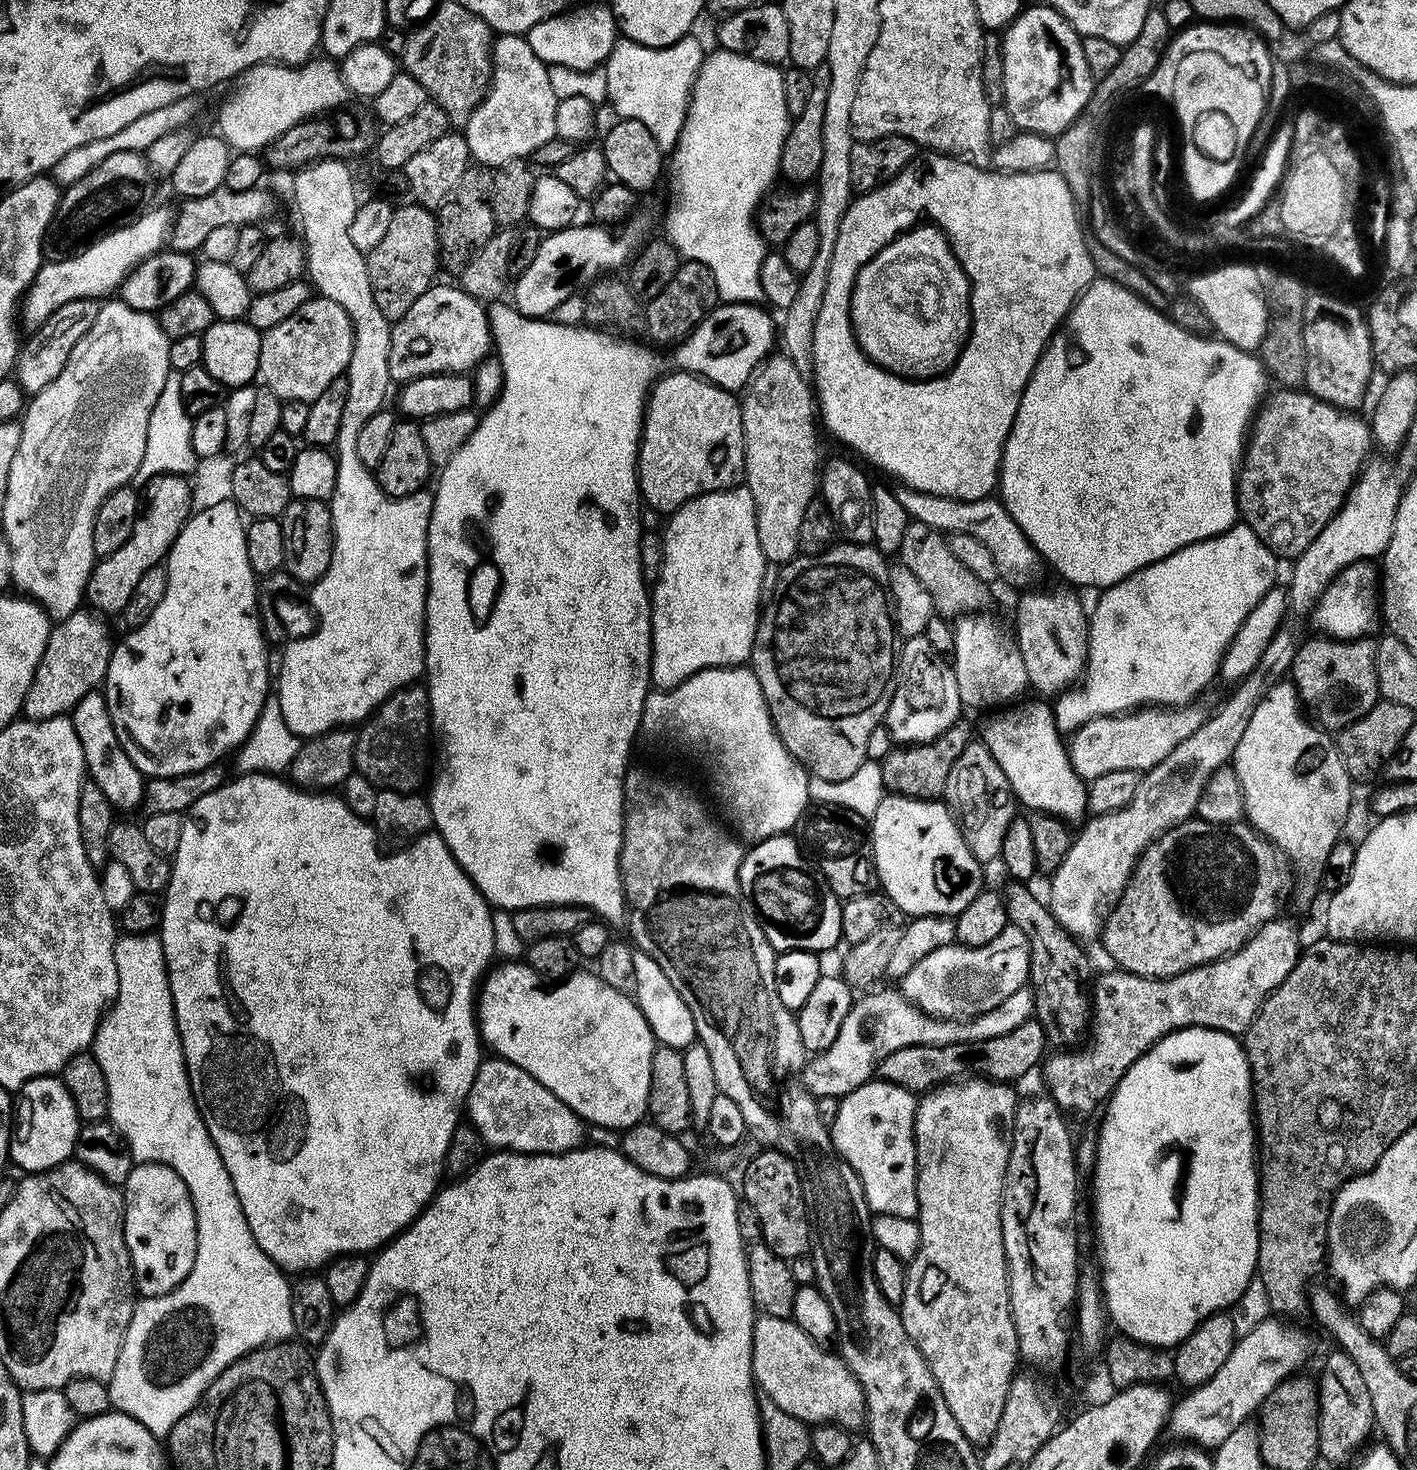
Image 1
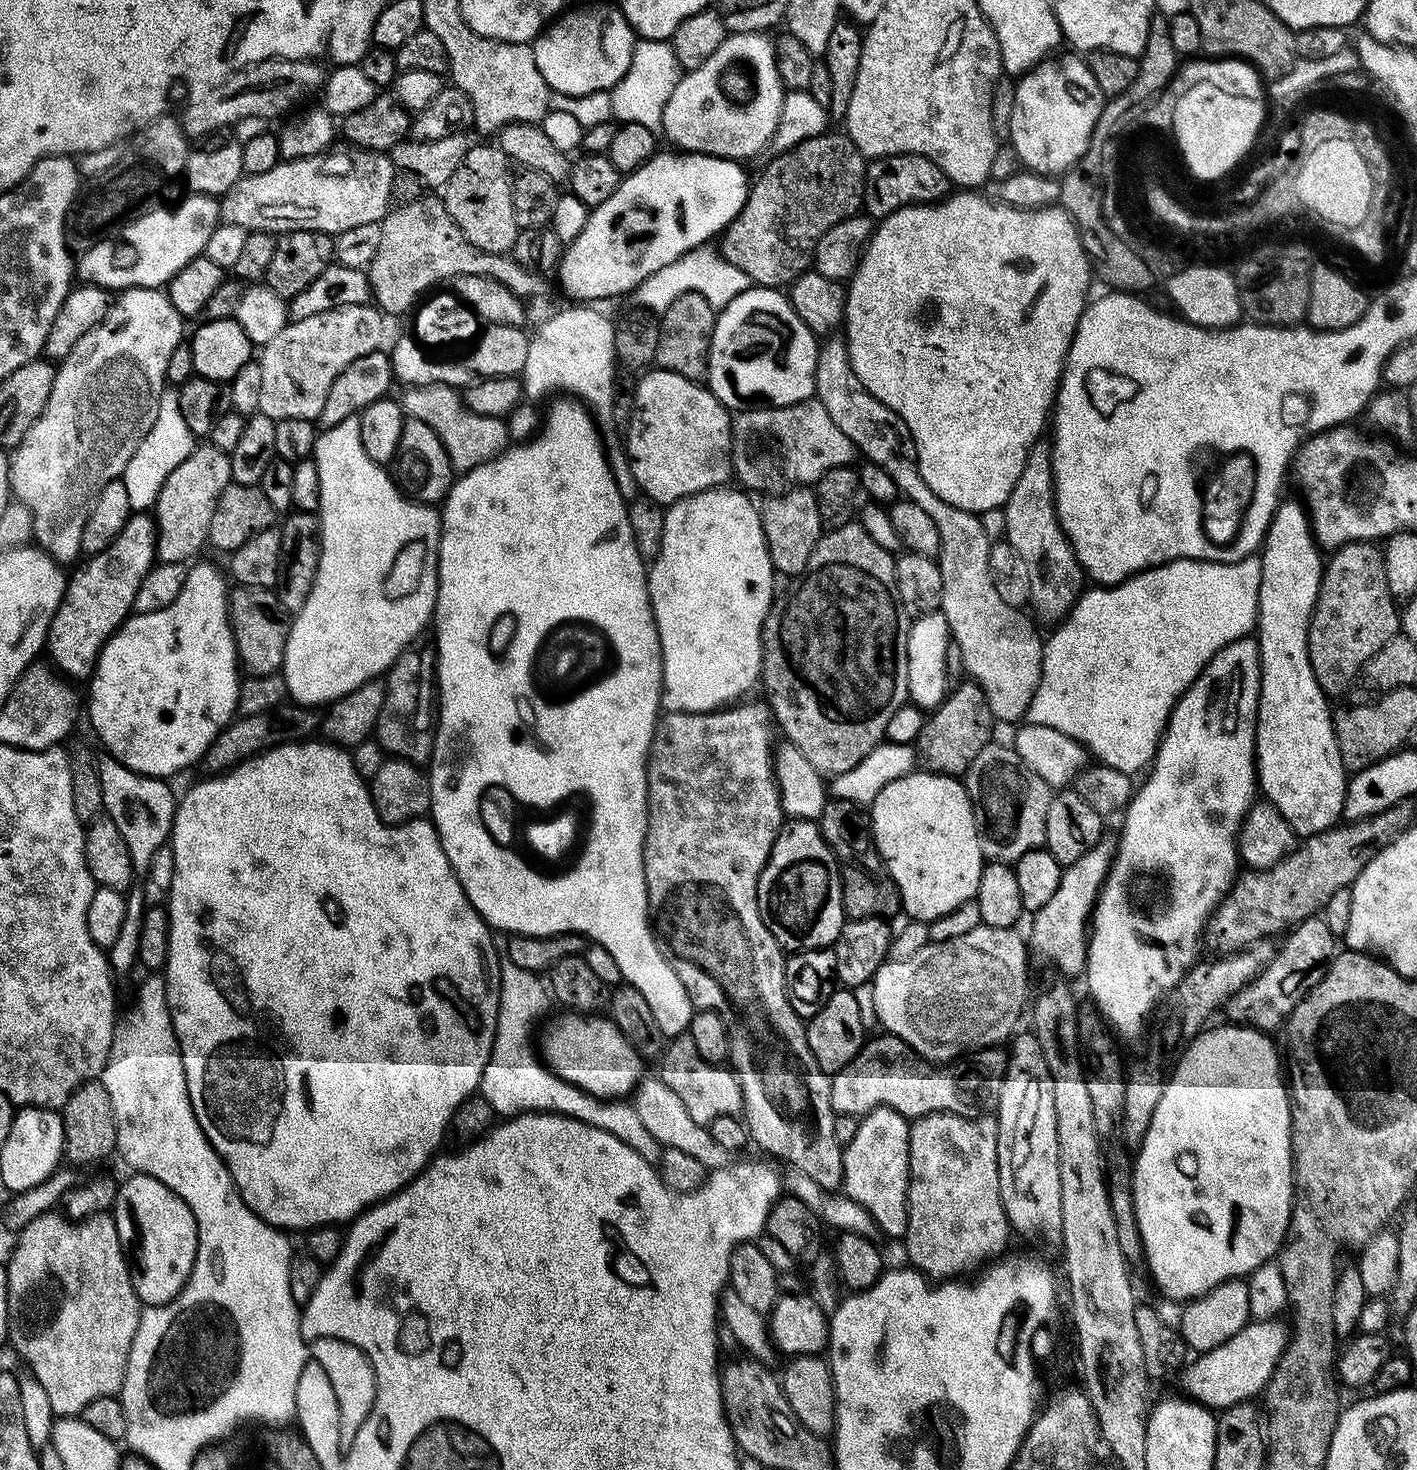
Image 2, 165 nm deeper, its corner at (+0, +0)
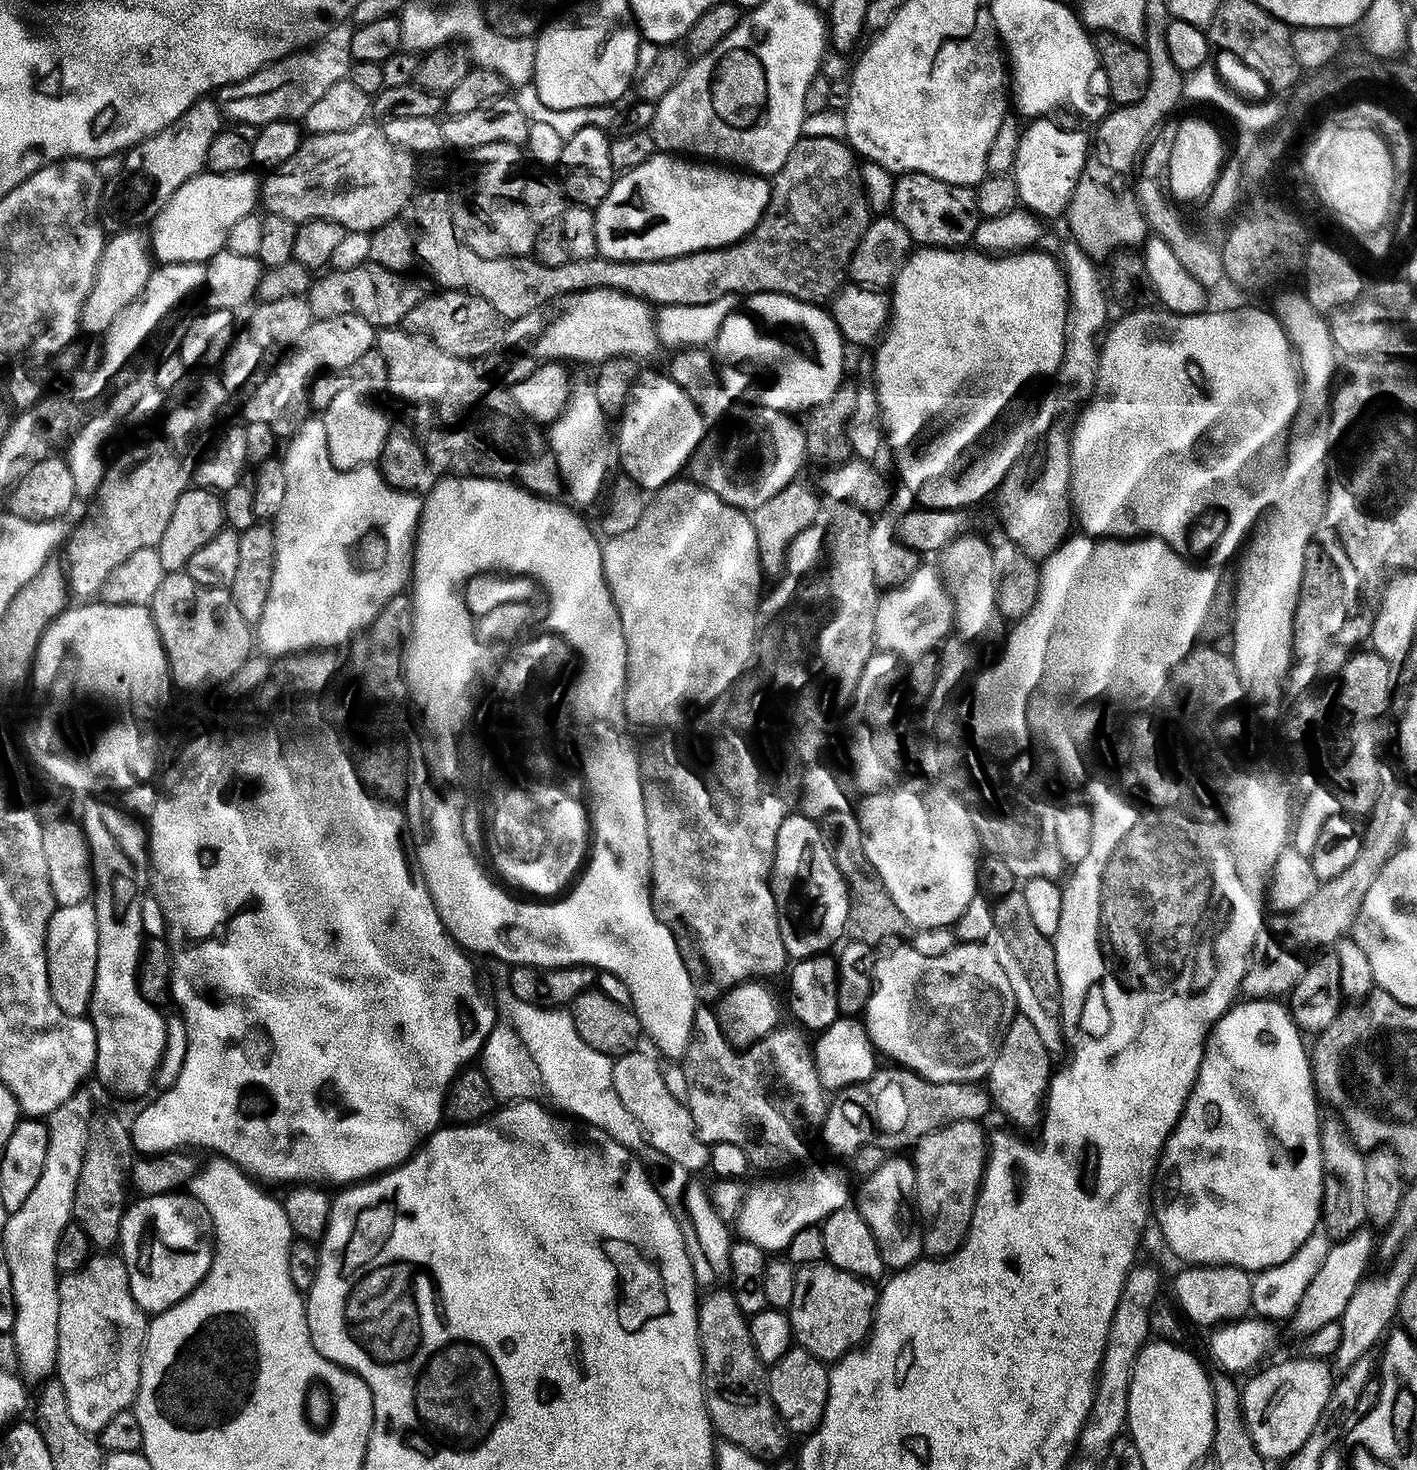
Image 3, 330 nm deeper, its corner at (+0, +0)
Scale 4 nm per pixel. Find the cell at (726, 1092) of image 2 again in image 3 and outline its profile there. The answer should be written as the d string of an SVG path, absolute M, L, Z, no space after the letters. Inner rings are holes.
M697 1007L692 1015L692 1032L688 1036L688 1045L684 1047L682 1053L682 1062L679 1065L683 1076L685 1094L682 1097L683 1103L688 1109L688 1119L692 1125L692 1129L696 1132L697 1138L706 1145L717 1144L718 1142L730 1142L730 1146L738 1146L738 1150L742 1150L742 1154L746 1154L749 1165L755 1168L784 1168L787 1164L792 1164L795 1160L800 1160L808 1152L808 1131L812 1127L823 1125L824 1116L828 1112L828 1100L826 1099L826 1089L820 1085L820 1075L816 1069L816 1063L812 1057L810 1040L807 1035L799 1027L784 1028L785 1026L777 1026L771 1032L767 1032L760 1040L755 1040L747 1048L734 1048L729 1044L728 1039L720 1033L720 1027L716 1022L715 1011L711 1007Z

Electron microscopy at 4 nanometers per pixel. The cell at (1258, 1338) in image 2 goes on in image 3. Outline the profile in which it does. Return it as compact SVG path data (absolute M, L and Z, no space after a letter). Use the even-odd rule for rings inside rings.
M1361 1226L1349 1236L1337 1239L1326 1254L1326 1258L1322 1258L1290 1320L1290 1323L1302 1332L1301 1334L1312 1333L1321 1329L1326 1323L1339 1321L1343 1316L1346 1302L1352 1297L1362 1277L1369 1271L1368 1259L1374 1256L1374 1236L1372 1240L1367 1230L1369 1231L1367 1227Z

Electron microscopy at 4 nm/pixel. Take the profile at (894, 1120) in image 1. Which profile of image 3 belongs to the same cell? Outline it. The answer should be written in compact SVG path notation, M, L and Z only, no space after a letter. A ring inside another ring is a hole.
M892 1154L882 1162L870 1176L863 1181L864 1197L858 1203L858 1211L864 1221L870 1226L877 1244L880 1246L880 1255L889 1269L899 1270L915 1264L922 1252L919 1239L904 1240L904 1228L900 1225L900 1211L904 1208L904 1184L912 1179L912 1165L900 1154Z

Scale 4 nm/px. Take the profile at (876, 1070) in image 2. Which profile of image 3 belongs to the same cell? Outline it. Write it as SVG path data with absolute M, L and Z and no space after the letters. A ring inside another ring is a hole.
M903 1066L888 1067L892 1068L877 1067L868 1080L841 1088L833 1095L836 1097L828 1100L822 1131L825 1146L834 1155L851 1157L866 1144L885 1150L904 1150L900 1148L915 1145L928 1132L954 1122L980 1122L988 1108L990 1112L990 1097L979 1083L934 1082Z

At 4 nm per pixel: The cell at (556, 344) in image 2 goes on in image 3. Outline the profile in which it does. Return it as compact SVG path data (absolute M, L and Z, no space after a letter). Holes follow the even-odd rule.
M586 381L577 385L575 383L569 389L567 404L563 408L562 414L559 415L555 422L549 425L546 432L546 443L557 462L563 485L567 493L569 494L570 492L574 500L572 502L579 507L586 506L589 502L594 502L599 498L600 490L603 488L604 480L610 470L610 456L612 455L613 457L614 450L612 436L610 432L608 434L606 423L608 423L608 418L600 408L593 385Z

